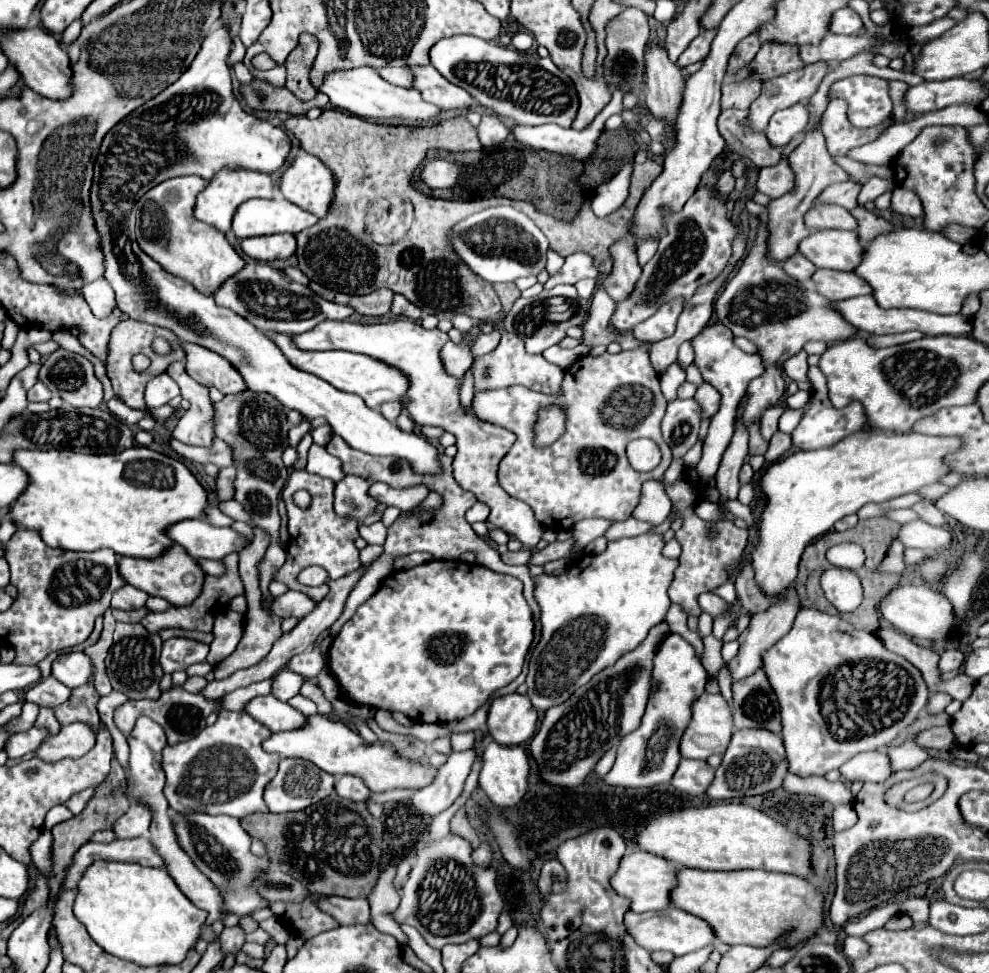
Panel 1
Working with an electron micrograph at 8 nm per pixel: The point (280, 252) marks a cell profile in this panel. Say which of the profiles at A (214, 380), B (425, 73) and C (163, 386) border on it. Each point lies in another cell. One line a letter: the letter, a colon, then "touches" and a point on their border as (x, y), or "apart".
A: apart
B: apart
C: apart

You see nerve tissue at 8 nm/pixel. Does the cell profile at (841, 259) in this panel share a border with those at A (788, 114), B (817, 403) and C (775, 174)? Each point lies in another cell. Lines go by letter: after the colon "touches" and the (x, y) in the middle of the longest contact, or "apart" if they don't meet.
A: apart
B: apart
C: apart

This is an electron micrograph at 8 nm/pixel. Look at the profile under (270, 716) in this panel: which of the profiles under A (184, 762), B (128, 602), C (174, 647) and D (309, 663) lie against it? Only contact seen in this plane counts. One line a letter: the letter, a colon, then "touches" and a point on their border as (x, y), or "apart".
A: touches (257, 721)
B: apart
C: apart
D: apart

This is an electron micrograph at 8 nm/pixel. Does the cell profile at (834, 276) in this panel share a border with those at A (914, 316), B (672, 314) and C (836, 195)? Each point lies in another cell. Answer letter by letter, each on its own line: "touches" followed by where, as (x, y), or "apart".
A: touches (851, 297)
B: apart
C: apart

